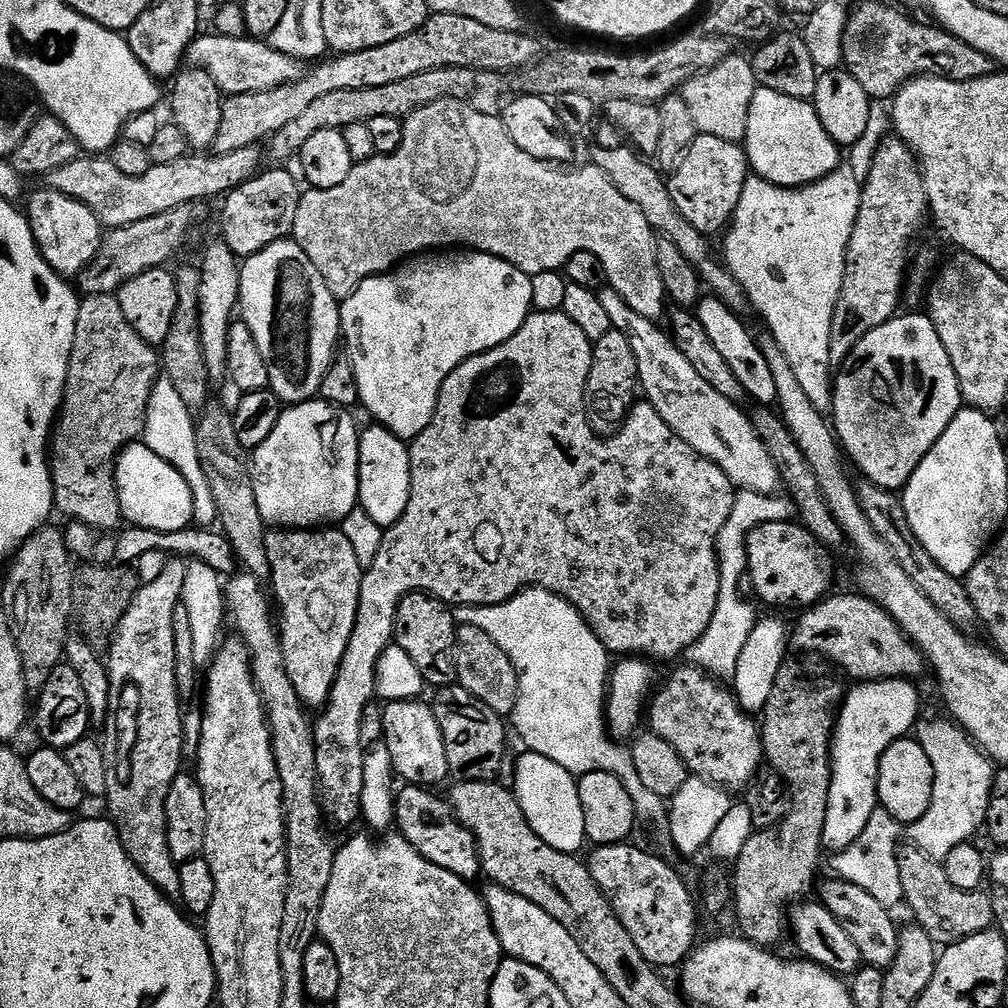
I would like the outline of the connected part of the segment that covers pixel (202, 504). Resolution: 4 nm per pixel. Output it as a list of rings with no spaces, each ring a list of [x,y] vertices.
[[[157,379],[150,394],[142,440],[150,450],[154,450],[154,454],[158,454],[158,458],[174,466],[174,470],[178,470],[178,474],[182,474],[182,478],[186,480],[186,486],[190,486],[190,494],[194,498],[193,521],[200,526],[215,525],[218,506],[214,506],[214,497],[210,494],[209,484],[206,483],[206,473],[202,471],[202,462],[198,459],[194,414],[185,402],[182,402],[168,379]]]

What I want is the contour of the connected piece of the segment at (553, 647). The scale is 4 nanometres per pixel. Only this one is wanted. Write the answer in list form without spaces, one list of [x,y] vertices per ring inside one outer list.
[[[526,588],[501,604],[457,607],[454,615],[457,625],[469,624],[478,626],[478,630],[486,630],[486,634],[490,634],[490,638],[494,638],[494,642],[498,642],[498,646],[510,658],[516,671],[516,705],[510,717],[510,728],[513,733],[516,731],[520,735],[521,742],[525,744],[523,747],[527,751],[542,754],[542,758],[550,758],[550,762],[558,762],[562,770],[577,778],[595,772],[614,774],[614,778],[618,778],[626,786],[630,802],[634,802],[634,810],[641,821],[667,821],[668,808],[665,797],[654,794],[654,790],[646,790],[646,786],[642,786],[642,778],[638,778],[638,770],[634,770],[631,751],[623,743],[606,735],[610,653],[602,646],[594,630],[590,630],[590,626],[573,604],[566,602],[561,596],[547,592],[544,588]]]

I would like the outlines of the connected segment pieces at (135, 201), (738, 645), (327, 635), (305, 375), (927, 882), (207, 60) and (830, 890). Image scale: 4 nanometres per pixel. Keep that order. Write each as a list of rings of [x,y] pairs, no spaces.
[[[259,147],[234,150],[221,156],[189,154],[178,158],[178,162],[169,162],[167,166],[153,164],[146,174],[130,178],[128,174],[122,174],[122,170],[118,170],[110,158],[81,154],[74,162],[51,172],[46,184],[58,194],[66,194],[66,198],[74,198],[82,206],[88,206],[101,225],[111,230],[142,222],[142,218],[166,214],[166,210],[174,210],[183,204],[205,202],[211,196],[223,198],[261,171],[260,156],[262,160]]]
[[[744,489],[737,493],[726,525],[716,539],[716,557],[719,562],[718,605],[715,606],[715,614],[706,634],[688,648],[684,655],[693,667],[700,667],[720,680],[730,680],[736,673],[739,655],[758,619],[758,613],[740,594],[740,582],[743,582],[748,571],[748,536],[760,525],[793,519],[795,514],[795,505],[785,497],[782,499],[782,496],[774,494],[761,496],[759,492]]]
[[[332,526],[323,530],[269,531],[266,535],[266,558],[270,558],[270,592],[276,595],[274,604],[278,609],[278,635],[288,677],[305,709],[323,709],[334,686],[342,654],[346,654],[346,642],[350,642],[350,634],[354,634],[364,569],[360,567],[344,531]]]
[[[289,238],[274,242],[270,246],[266,246],[266,250],[249,256],[243,261],[240,269],[238,312],[245,326],[250,330],[250,334],[254,334],[254,342],[258,342],[258,350],[262,353],[262,358],[266,358],[266,366],[268,367],[268,387],[272,393],[288,406],[304,404],[308,400],[317,399],[320,387],[322,386],[322,378],[326,378],[326,370],[330,367],[334,357],[337,355],[336,344],[338,348],[338,341],[342,336],[340,331],[340,304],[338,303],[337,297],[330,294],[330,290],[326,286],[322,274],[318,274],[318,270],[314,270],[314,262],[310,262],[310,258],[306,258],[302,246],[298,246],[295,239]]]
[[[911,842],[901,843],[896,850],[898,878],[902,882],[902,900],[912,911],[911,919],[937,946],[957,944],[979,932],[987,932],[994,924],[991,895],[984,890],[958,890],[946,878],[943,863],[928,859],[922,849]]]
[[[217,34],[204,35],[197,35],[189,46],[187,63],[193,68],[206,70],[206,74],[210,74],[214,82],[218,82],[225,97],[274,90],[283,84],[293,84],[302,75],[301,61],[279,53],[263,39],[248,36],[232,38]]]
[[[831,878],[824,885],[821,883],[819,903],[823,904],[826,910],[830,910],[830,914],[834,914],[834,918],[838,918],[838,922],[842,926],[842,930],[846,930],[846,934],[850,934],[850,938],[854,938],[854,946],[858,946],[860,951],[860,959],[865,965],[870,967],[887,970],[894,962],[894,954],[898,954],[898,924],[892,921],[893,913],[882,906],[882,902],[878,902],[878,898],[873,898],[871,894],[866,894],[866,890],[862,890],[862,886],[854,886],[850,882],[839,878]]]

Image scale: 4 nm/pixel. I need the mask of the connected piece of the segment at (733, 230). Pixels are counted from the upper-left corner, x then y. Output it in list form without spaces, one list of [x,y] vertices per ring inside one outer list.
[[[847,166],[834,169],[826,178],[805,188],[783,188],[771,184],[761,176],[749,175],[746,186],[742,186],[742,198],[726,229],[722,259],[738,278],[742,290],[748,295],[749,305],[764,319],[767,331],[778,342],[790,370],[798,377],[806,398],[821,410],[831,409],[834,381],[834,365],[830,358],[830,326],[834,322],[834,310],[844,281],[848,261],[850,234],[858,222],[860,209],[861,177]]]

